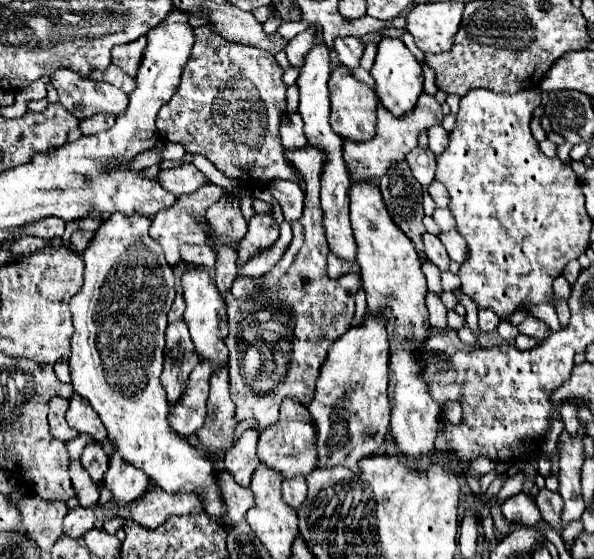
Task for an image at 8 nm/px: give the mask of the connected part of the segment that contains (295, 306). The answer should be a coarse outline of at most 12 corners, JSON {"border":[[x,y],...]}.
{"border":[[284,150],[306,180],[280,262],[226,292],[230,394],[258,430],[312,402],[350,328],[358,274],[330,280],[326,154]]}

